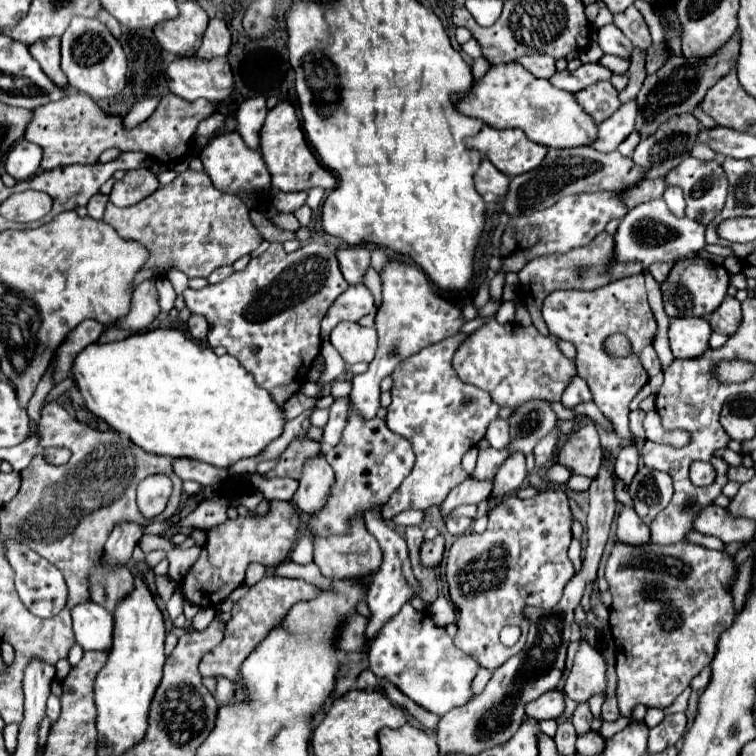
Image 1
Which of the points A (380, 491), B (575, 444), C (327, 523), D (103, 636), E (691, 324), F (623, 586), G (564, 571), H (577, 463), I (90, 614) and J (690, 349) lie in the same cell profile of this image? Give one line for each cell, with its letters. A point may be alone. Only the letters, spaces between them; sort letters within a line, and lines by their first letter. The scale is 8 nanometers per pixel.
A C
B H
D I
E J
F
G

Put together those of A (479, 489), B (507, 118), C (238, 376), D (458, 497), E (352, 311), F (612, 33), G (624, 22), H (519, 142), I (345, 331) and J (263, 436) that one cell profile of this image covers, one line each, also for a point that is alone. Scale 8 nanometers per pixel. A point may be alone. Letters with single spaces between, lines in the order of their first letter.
A D
B
C J
E
F
G
H
I

